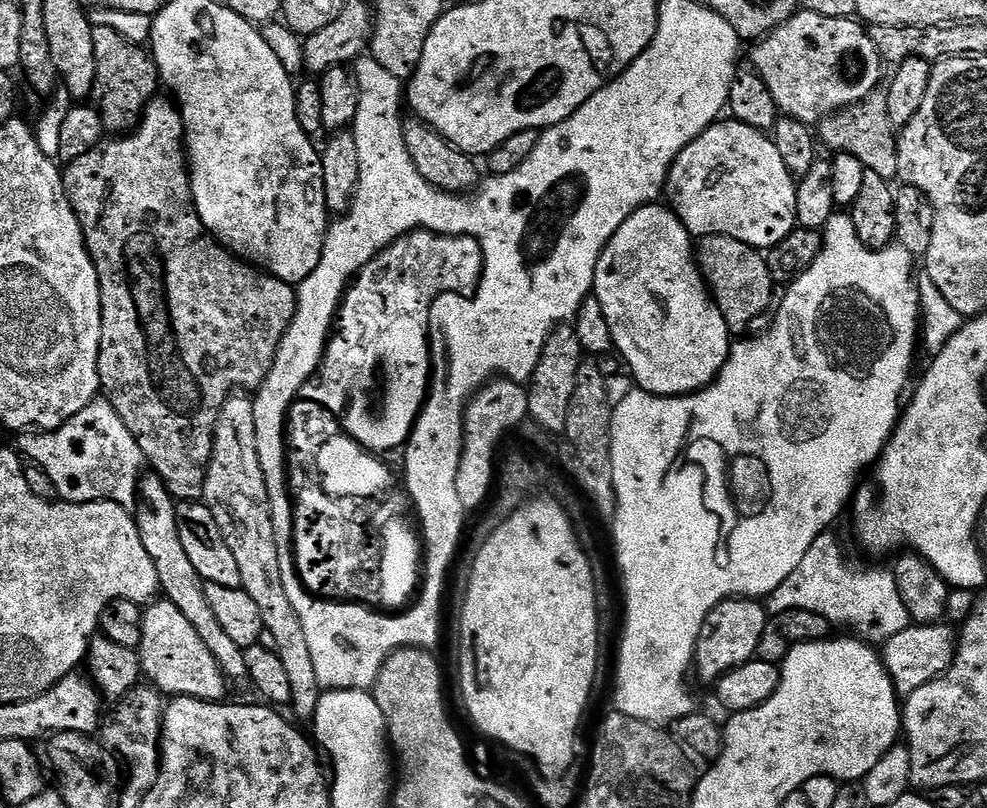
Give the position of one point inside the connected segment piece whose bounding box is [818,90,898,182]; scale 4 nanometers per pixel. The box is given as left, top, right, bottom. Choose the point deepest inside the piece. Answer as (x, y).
(864, 129)

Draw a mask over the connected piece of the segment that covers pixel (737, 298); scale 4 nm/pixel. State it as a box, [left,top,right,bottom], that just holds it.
[694,236,774,333]

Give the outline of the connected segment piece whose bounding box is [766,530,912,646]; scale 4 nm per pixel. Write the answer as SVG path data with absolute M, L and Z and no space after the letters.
M829 530L814 538L790 578L766 597L768 615L786 614L786 610L810 610L810 614L822 614L829 625L836 627L837 624L840 630L859 634L865 644L883 646L894 634L902 634L902 630L912 624L902 594L898 594L898 582L887 567L855 568L844 553L843 542L834 533Z

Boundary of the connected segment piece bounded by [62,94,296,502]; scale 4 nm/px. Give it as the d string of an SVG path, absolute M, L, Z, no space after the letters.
M157 94L148 101L148 106L140 117L135 129L119 138L102 142L90 154L71 161L63 169L64 189L70 198L70 206L84 231L84 241L98 270L100 301L102 302L102 346L98 354L98 374L103 399L116 408L116 413L126 422L126 430L134 434L134 442L142 450L147 467L162 478L166 490L180 502L196 502L203 497L206 470L212 457L212 443L216 419L222 406L237 390L255 390L270 374L278 346L296 313L296 288L270 276L267 272L232 255L212 233L206 230L192 197L192 177L186 159L186 137L184 120L179 107L167 95Z

